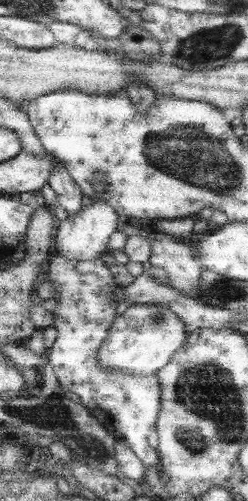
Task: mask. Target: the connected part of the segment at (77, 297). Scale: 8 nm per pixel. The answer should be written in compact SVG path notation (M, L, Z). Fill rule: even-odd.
M55 254L50 260L49 273L45 280L53 282L53 285L57 286L55 299L60 303L60 308L55 312L55 325L59 328L59 337L48 354L46 374L58 375L62 386L67 391L76 393L81 399L81 403L92 411L94 418L100 421L112 436L115 436L119 441L124 441L127 447L143 461L145 471L150 466L158 469L158 453L156 449L148 445L148 436L154 431L160 410L161 386L158 377L156 375L129 375L114 369L104 368L99 363L99 348L116 320L117 298L113 295L113 290L118 284L115 282L113 274L110 274L110 270L106 268L106 264L102 262L100 257L77 261Z

